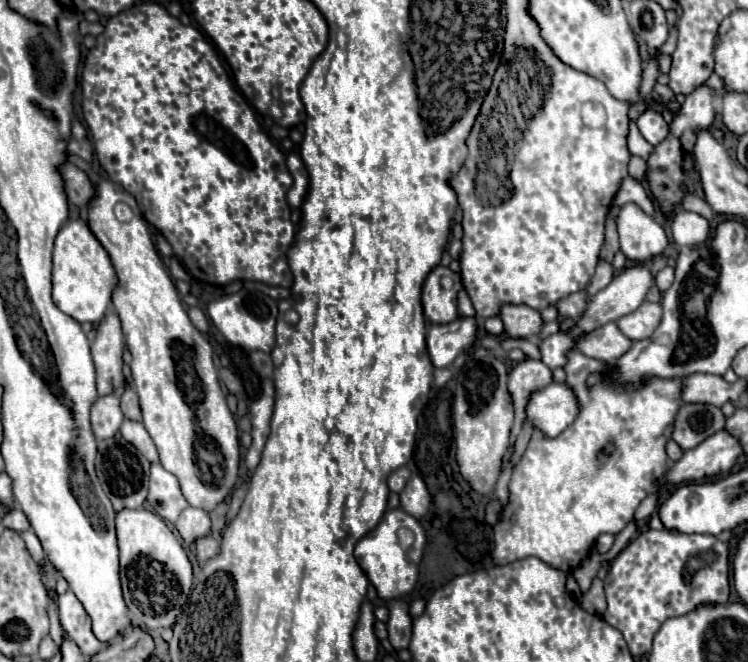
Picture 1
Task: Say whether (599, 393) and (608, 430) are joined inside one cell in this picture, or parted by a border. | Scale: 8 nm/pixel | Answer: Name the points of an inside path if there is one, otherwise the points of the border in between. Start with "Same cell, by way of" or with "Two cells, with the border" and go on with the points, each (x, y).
Same cell, by way of (606, 423)

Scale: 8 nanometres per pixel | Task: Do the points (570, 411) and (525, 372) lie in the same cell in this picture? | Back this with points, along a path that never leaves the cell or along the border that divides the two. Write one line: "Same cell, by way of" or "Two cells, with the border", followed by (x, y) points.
Two cells, with the border (525, 419), (526, 407), (528, 405), (530, 396), (534, 392), (539, 392), (540, 390), (546, 388), (546, 386), (549, 386), (551, 383), (553, 383)

